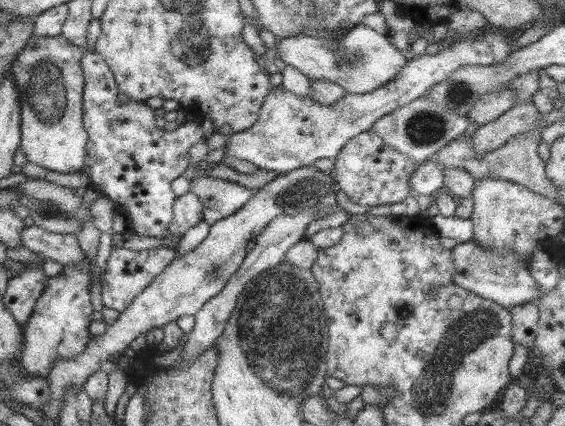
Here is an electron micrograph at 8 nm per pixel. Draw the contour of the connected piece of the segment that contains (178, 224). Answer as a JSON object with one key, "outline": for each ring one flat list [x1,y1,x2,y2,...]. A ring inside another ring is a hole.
{"outline":[[188,194,178,197,173,206,173,221,169,222,171,235,183,236,191,226,204,220,203,206,197,196]]}

